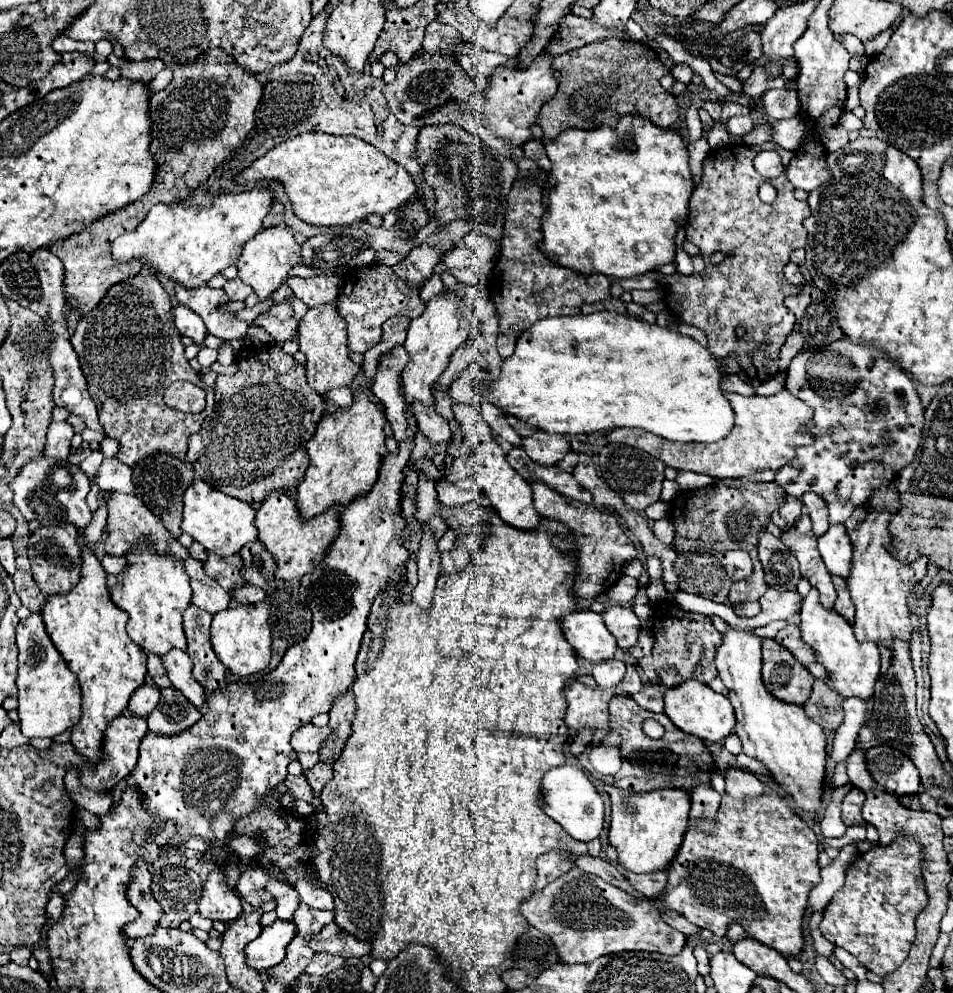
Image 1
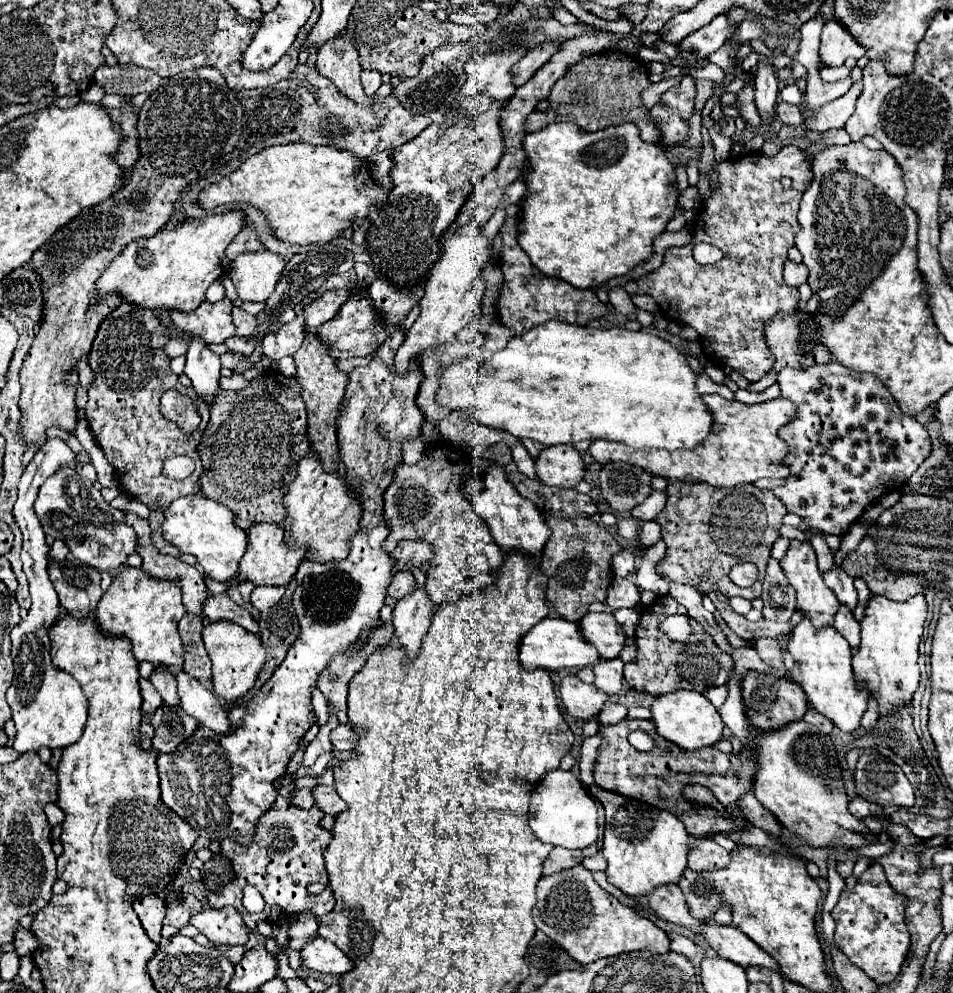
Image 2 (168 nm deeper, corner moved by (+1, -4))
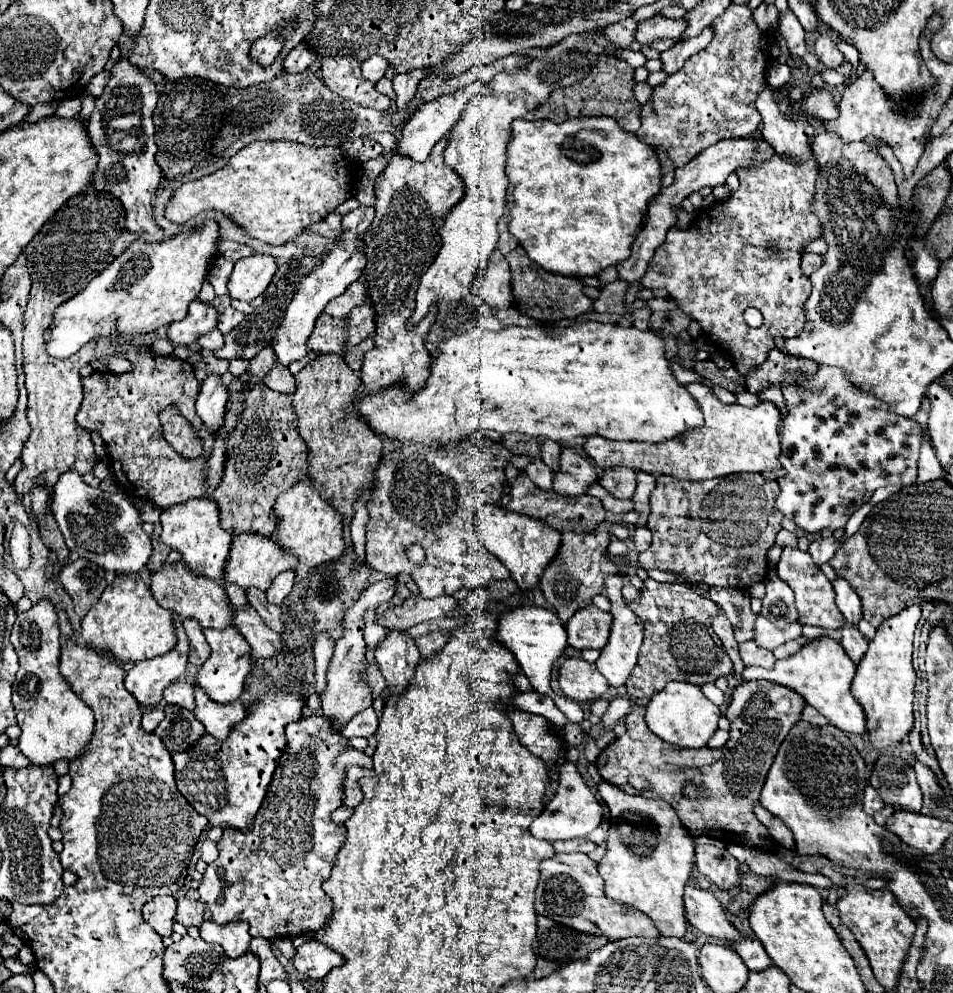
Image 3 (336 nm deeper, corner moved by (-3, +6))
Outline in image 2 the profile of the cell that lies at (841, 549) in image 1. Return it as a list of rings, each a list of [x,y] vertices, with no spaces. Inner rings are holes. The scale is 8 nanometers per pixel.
[[[835,566],[835,568],[827,570],[827,572],[823,572],[823,580],[835,592],[835,596],[839,598],[841,604],[847,604],[849,608],[855,608],[857,590],[853,586],[853,578],[841,566]]]

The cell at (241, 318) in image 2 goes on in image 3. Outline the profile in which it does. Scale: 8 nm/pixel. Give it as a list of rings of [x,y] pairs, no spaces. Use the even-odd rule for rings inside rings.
[[[225,308],[223,312],[219,312],[219,318],[217,318],[217,328],[223,332],[223,334],[227,334],[233,326],[239,326],[239,322],[245,318],[245,314],[243,312],[239,312],[239,310],[235,310],[235,308]]]

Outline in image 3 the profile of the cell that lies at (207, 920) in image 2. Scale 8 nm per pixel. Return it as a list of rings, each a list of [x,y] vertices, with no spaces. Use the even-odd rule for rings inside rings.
[[[203,920],[199,926],[201,938],[207,942],[217,942],[229,958],[239,958],[249,952],[249,926],[247,922],[233,922],[231,926],[219,926],[213,920]]]

